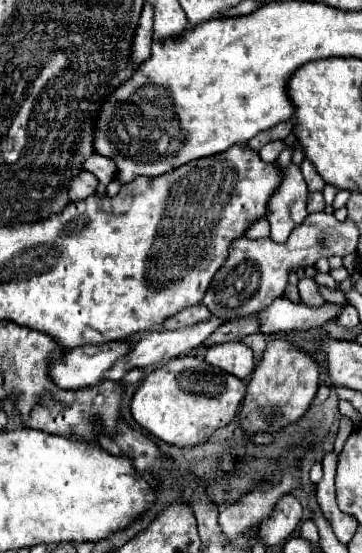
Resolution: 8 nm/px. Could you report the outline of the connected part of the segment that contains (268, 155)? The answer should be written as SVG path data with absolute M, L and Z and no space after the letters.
M274 141L274 143L264 145L264 147L258 151L258 155L262 155L262 161L266 161L266 163L268 163L268 161L274 163L282 149L284 149L284 141Z

